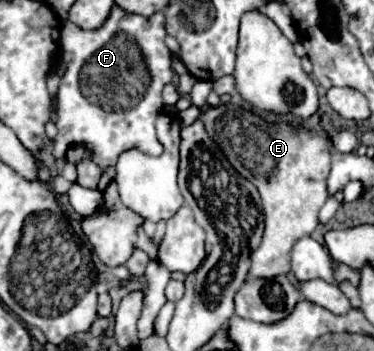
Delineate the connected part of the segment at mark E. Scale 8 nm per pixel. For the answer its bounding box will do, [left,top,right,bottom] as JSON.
[201,105,331,279]

